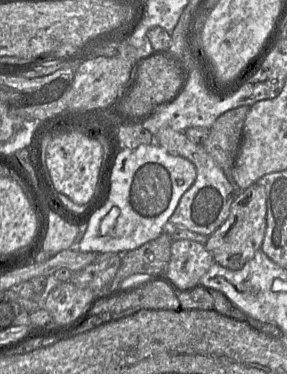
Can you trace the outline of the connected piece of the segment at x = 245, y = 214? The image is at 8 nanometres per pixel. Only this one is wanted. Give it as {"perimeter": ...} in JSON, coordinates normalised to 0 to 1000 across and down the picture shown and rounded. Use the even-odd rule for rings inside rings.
{"perimeter":[[[882,492],[826,516],[791,586],[725,636],[718,666],[770,711],[833,722],[909,666],[927,618],[927,513],[916,497]]]}

